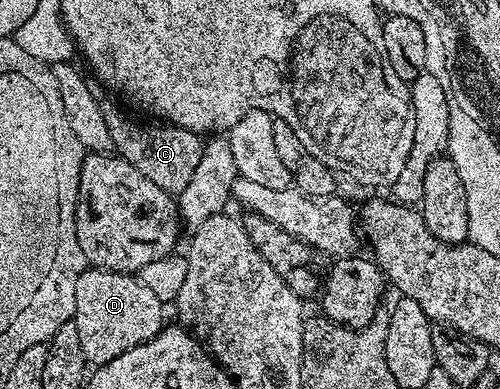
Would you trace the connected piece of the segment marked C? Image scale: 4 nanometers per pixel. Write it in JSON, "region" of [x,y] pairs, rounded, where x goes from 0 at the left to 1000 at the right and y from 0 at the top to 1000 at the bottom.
{"region":[[[212,288],[214,326],[222,337],[226,383],[254,419],[262,419],[302,470],[336,496],[360,501],[378,486],[382,460],[390,450],[390,429],[398,429],[398,409],[406,398],[406,352],[400,342],[384,342],[356,321],[336,316],[298,316],[264,311],[242,290]]]}

